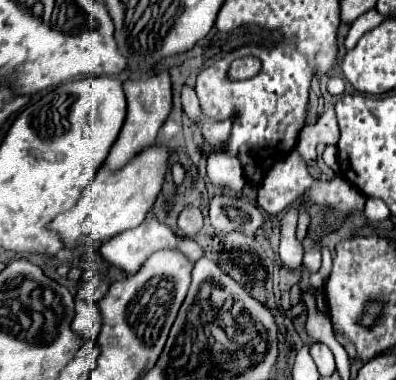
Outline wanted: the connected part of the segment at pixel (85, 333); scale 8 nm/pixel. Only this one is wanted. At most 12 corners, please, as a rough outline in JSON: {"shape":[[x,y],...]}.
{"shape":[[76,300],[72,330],[80,342],[96,340],[102,324],[94,302]]}

